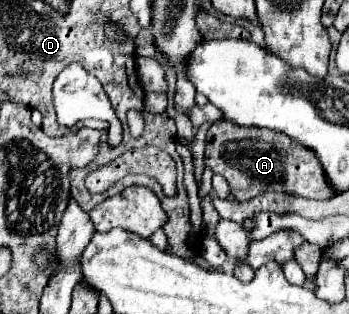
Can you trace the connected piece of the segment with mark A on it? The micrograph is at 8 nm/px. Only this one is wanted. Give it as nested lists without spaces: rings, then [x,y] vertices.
[[[217,121],[207,133],[205,163],[213,173],[225,177],[231,195],[235,195],[237,201],[249,201],[267,191],[283,191],[307,199],[333,197],[333,191],[327,187],[327,179],[323,179],[323,171],[315,155],[311,155],[311,151],[303,151],[303,147],[291,147],[287,137],[275,135],[275,131],[231,127],[227,121]]]

